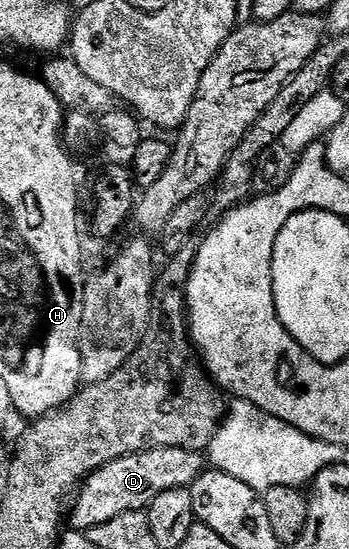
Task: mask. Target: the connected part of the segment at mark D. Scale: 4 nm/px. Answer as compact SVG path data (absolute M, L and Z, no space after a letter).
M154 448L152 452L139 452L115 459L91 473L80 485L73 512L69 514L72 527L87 531L101 526L120 514L147 510L159 494L174 488L190 489L192 482L204 471L205 460L200 453L180 448Z

